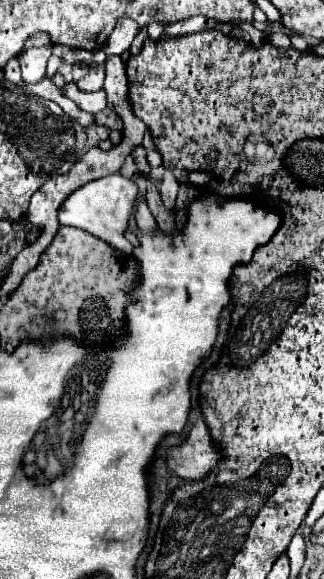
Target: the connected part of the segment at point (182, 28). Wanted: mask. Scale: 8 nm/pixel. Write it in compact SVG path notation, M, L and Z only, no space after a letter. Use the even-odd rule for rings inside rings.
M190 17L190 19L182 21L182 23L168 25L166 31L164 31L164 35L170 35L170 37L180 35L180 37L182 37L182 35L188 35L188 33L198 33L198 31L202 31L202 29L218 29L218 31L222 31L222 33L224 33L224 31L230 31L232 34L233 25L223 24L214 21L214 19L206 19L206 17Z

